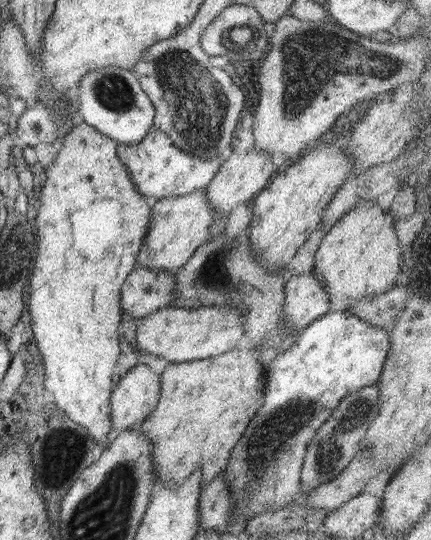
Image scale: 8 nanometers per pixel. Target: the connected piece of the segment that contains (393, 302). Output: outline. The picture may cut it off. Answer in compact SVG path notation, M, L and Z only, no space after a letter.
M396 286L372 298L356 300L354 304L350 304L348 312L374 327L390 329L395 323L396 316L400 316L400 311L404 310L406 298L408 289Z

